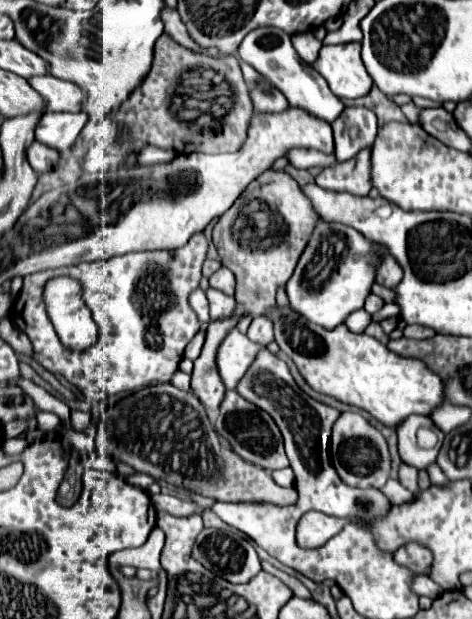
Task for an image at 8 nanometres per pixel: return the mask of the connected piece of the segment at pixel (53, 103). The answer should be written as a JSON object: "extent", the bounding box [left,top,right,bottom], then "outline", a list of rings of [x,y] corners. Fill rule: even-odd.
{"extent":[28,76,84,112],"outline":[[[36,76],[28,80],[46,98],[46,106],[52,112],[76,112],[84,108],[84,90],[68,80],[54,76]]]}

